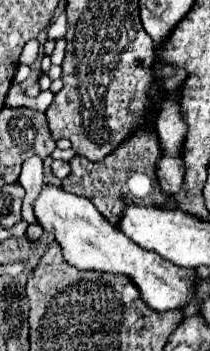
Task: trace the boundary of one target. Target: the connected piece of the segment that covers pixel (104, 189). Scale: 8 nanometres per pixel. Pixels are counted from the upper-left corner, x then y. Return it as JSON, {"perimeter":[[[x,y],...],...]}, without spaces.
{"perimeter":[[[152,124],[132,134],[130,140],[126,140],[114,154],[106,156],[102,162],[90,162],[86,158],[72,158],[72,172],[66,180],[62,180],[62,188],[66,192],[78,194],[88,198],[98,212],[108,220],[118,220],[118,212],[126,208],[126,204],[142,204],[142,206],[154,206],[164,204],[170,196],[166,196],[160,190],[160,184],[156,180],[156,162],[160,158],[160,146],[156,132],[152,130]]]}

